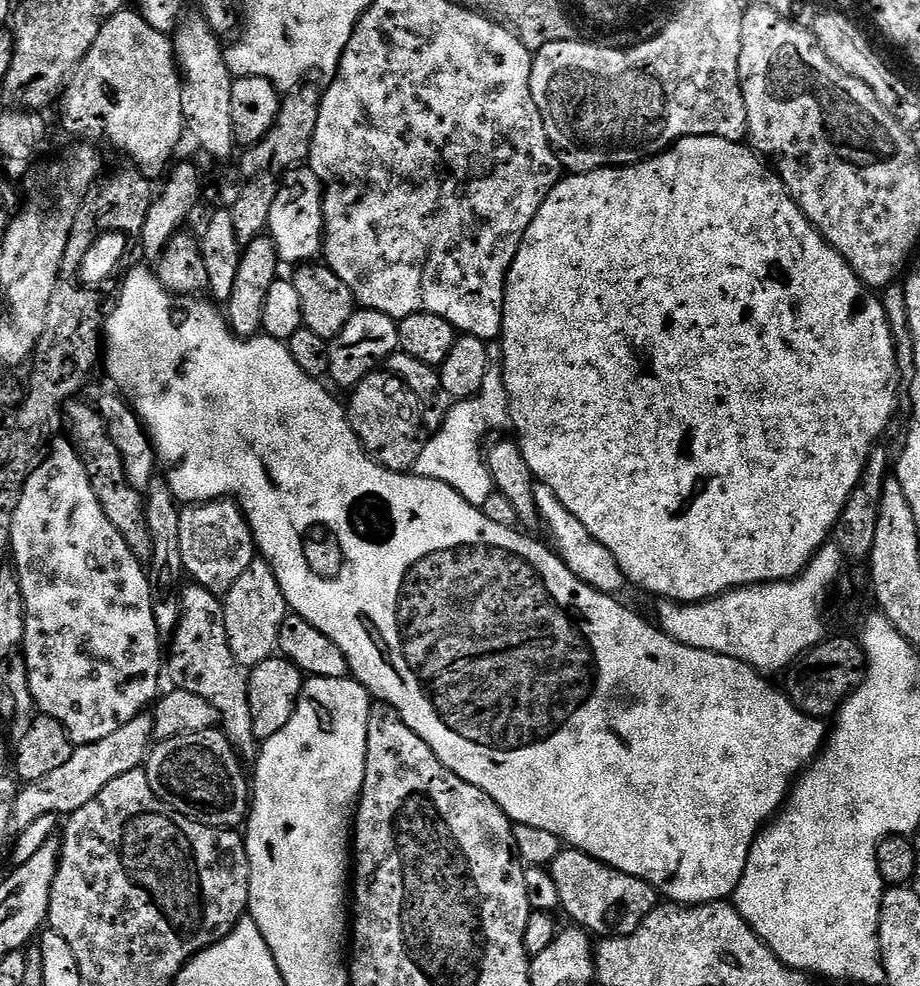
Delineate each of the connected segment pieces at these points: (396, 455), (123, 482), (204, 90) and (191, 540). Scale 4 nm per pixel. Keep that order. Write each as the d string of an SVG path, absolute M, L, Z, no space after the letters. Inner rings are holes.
M377 370L371 372L364 381L356 388L351 389L349 400L346 400L346 419L352 423L352 428L358 434L363 451L367 452L371 459L382 468L389 468L394 474L408 474L413 471L418 462L418 454L422 454L424 441L426 439L426 429L420 417L421 402L402 382L387 370Z
M72 402L63 409L62 420L68 423L67 439L71 440L86 466L86 474L90 478L90 486L106 514L110 518L110 526L122 534L126 546L135 554L136 559L146 562L152 556L152 539L146 526L145 497L134 486L130 486L130 478L126 478L126 470L122 466L122 454L118 454L118 446L110 442L110 434L104 425L104 419L95 407L88 404Z
M199 15L190 16L177 27L171 37L172 49L176 52L176 67L180 69L182 82L184 127L187 135L193 136L200 143L202 151L209 152L216 160L224 160L238 148L234 130L234 105L230 99L234 77L226 66L226 48L221 37Z
M231 498L211 500L205 504L187 505L178 518L178 531L185 573L195 583L201 584L218 597L223 597L224 593L230 590L230 586L238 582L240 575L246 571L246 566L250 566L250 562L257 559L256 539L252 537L252 528L244 516L244 511Z

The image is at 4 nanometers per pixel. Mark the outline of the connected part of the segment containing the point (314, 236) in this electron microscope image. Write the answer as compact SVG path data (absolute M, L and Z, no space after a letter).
M301 166L284 175L278 198L270 209L267 235L271 236L285 265L311 264L324 250L324 187L311 167Z

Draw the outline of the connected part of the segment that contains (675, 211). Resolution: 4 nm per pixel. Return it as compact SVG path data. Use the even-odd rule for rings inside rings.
M688 136L685 140L677 140L660 155L649 156L639 164L565 175L542 202L542 210L538 210L534 222L530 222L530 230L526 230L522 246L518 246L518 254L510 266L508 281L504 287L504 385L508 391L510 424L516 427L515 439L535 479L550 486L558 502L562 502L562 506L566 506L566 510L570 510L570 514L574 514L574 518L582 522L585 533L591 539L604 544L606 550L610 550L610 554L624 571L624 579L629 585L637 584L642 591L649 592L652 596L660 596L661 601L701 604L703 600L713 600L724 592L733 592L735 588L748 588L751 584L773 584L779 580L795 580L807 568L816 551L823 544L829 543L850 494L862 478L864 463L868 461L872 449L881 443L880 435L887 430L888 423L896 412L896 403L900 400L902 377L900 367L896 364L896 343L892 340L892 327L886 318L883 303L856 304L860 295L865 295L865 292L866 289L857 278L855 270L822 239L816 227L808 223L802 210L793 202L787 186L747 143L717 136Z

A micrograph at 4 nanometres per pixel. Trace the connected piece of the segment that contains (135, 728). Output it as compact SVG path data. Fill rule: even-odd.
M148 714L136 716L122 730L114 730L110 738L102 738L102 742L93 744L81 744L73 747L70 754L70 762L58 766L46 778L27 781L21 787L18 798L14 802L14 814L12 815L12 827L19 830L30 826L42 814L71 814L82 810L90 798L94 798L105 788L114 782L122 774L130 774L130 770L141 767L153 745L152 717Z

